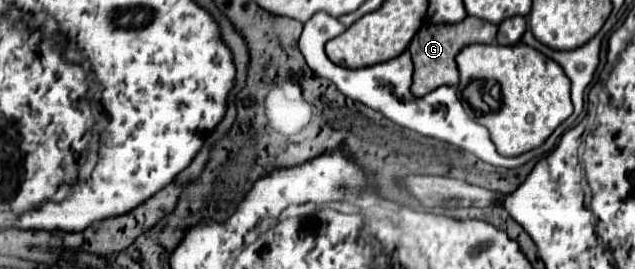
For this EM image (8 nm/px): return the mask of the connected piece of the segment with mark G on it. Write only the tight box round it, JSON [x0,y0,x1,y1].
[410,18,498,96]

